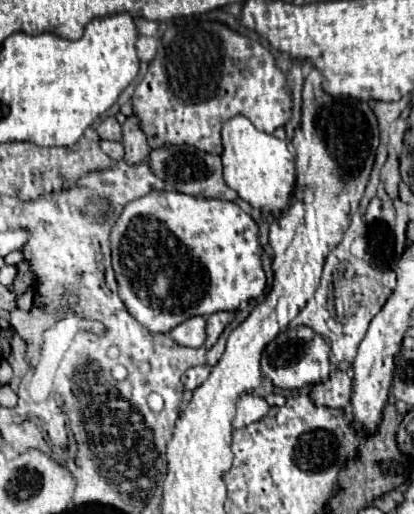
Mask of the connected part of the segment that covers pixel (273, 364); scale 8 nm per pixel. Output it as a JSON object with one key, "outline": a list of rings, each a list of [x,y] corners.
{"outline":[[[301,325],[297,329],[287,329],[265,347],[261,357],[261,371],[263,377],[267,377],[279,389],[301,389],[305,385],[321,383],[329,377],[331,371],[329,345],[309,327]]]}

